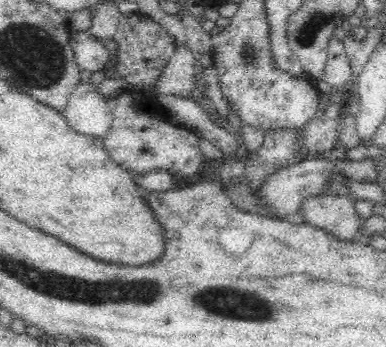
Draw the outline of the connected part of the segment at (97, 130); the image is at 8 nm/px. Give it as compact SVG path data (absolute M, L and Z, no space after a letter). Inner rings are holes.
M80 82L76 86L62 115L70 129L98 139L103 139L113 124L107 98L102 97L96 86L89 82Z

